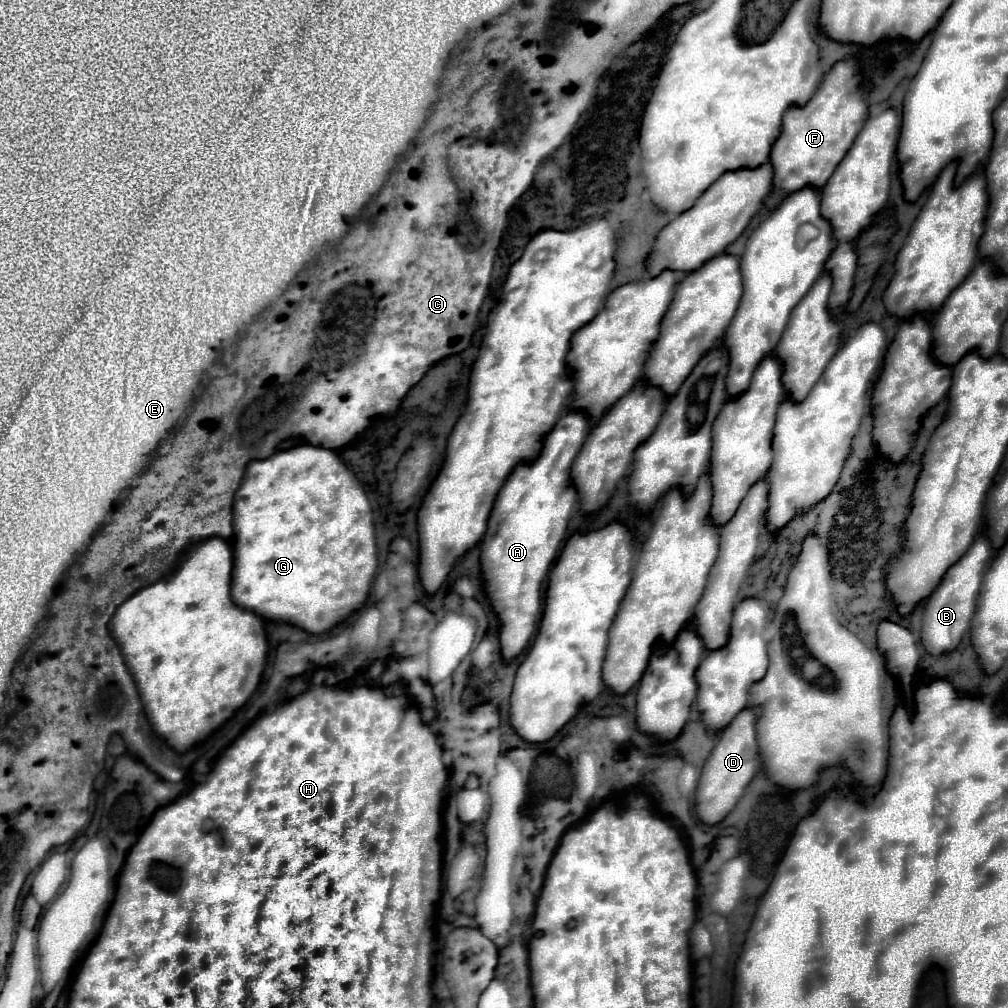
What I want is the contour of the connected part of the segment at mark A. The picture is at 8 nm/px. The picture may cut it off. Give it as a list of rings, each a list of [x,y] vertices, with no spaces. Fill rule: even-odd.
[[[571,410],[545,436],[543,450],[533,464],[519,464],[503,484],[489,528],[481,544],[481,570],[485,592],[499,618],[499,644],[505,662],[513,662],[535,632],[541,612],[541,582],[547,576],[565,540],[567,522],[577,504],[577,492],[571,484],[571,464],[589,434],[589,420],[583,412]]]

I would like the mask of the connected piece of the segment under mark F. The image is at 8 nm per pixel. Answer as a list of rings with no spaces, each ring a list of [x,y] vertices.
[[[855,60],[837,62],[831,72],[823,78],[813,100],[803,108],[791,106],[781,124],[781,136],[773,142],[769,164],[773,166],[773,190],[771,198],[783,200],[789,192],[801,188],[823,188],[833,168],[843,160],[851,148],[857,132],[867,120],[867,102],[859,90],[861,76]]]

